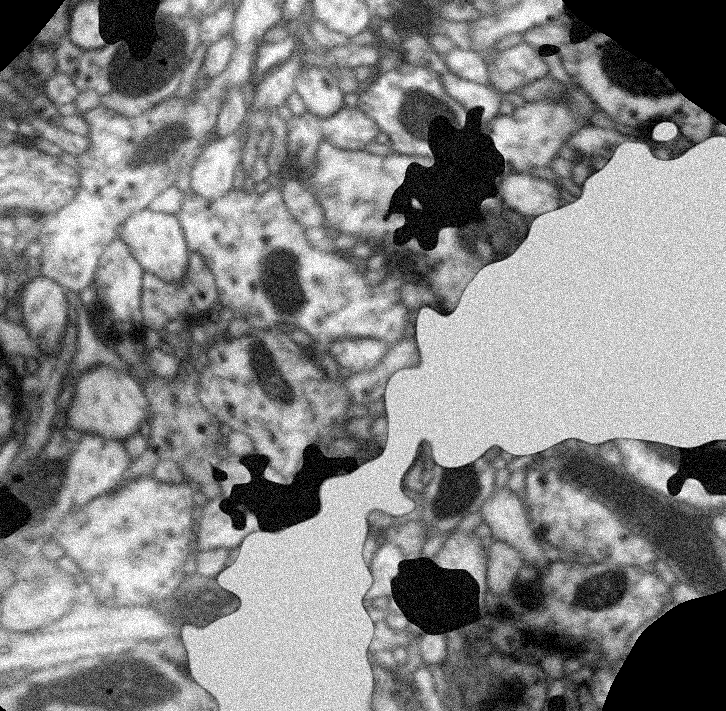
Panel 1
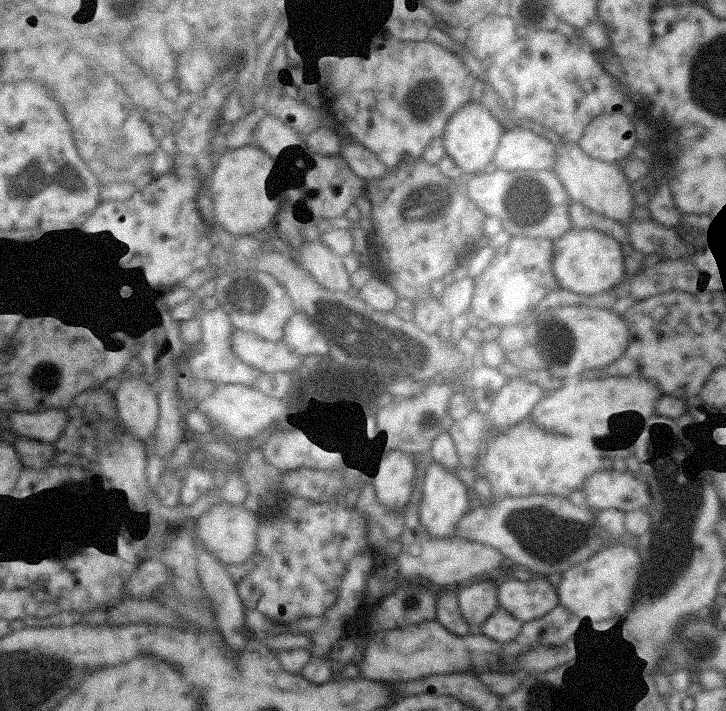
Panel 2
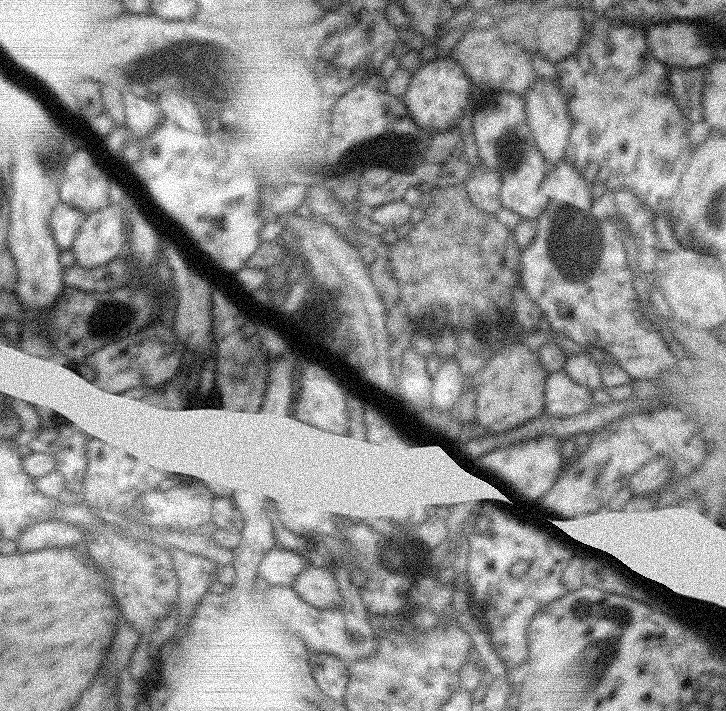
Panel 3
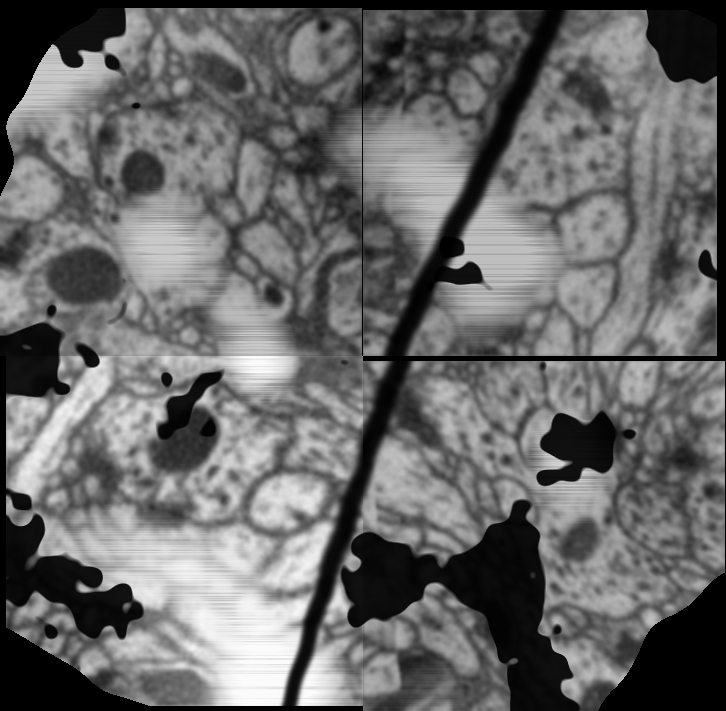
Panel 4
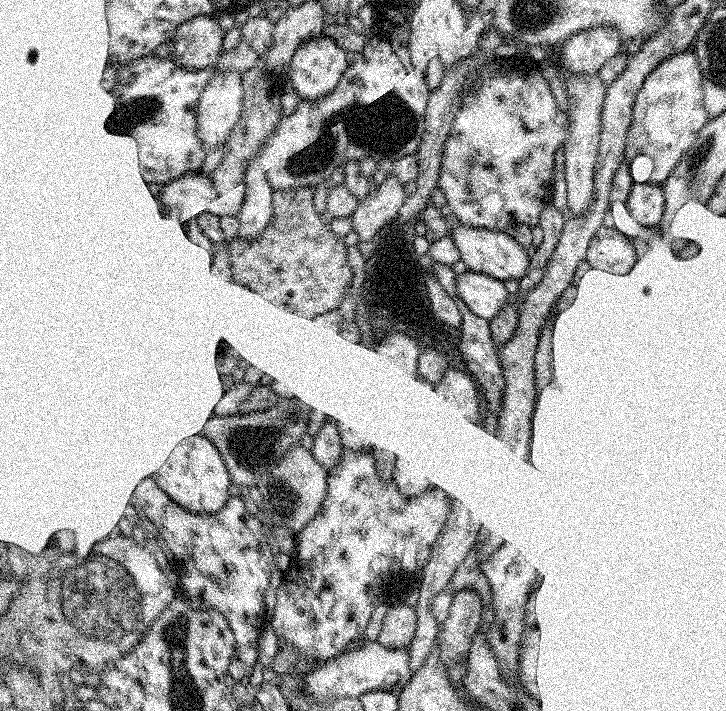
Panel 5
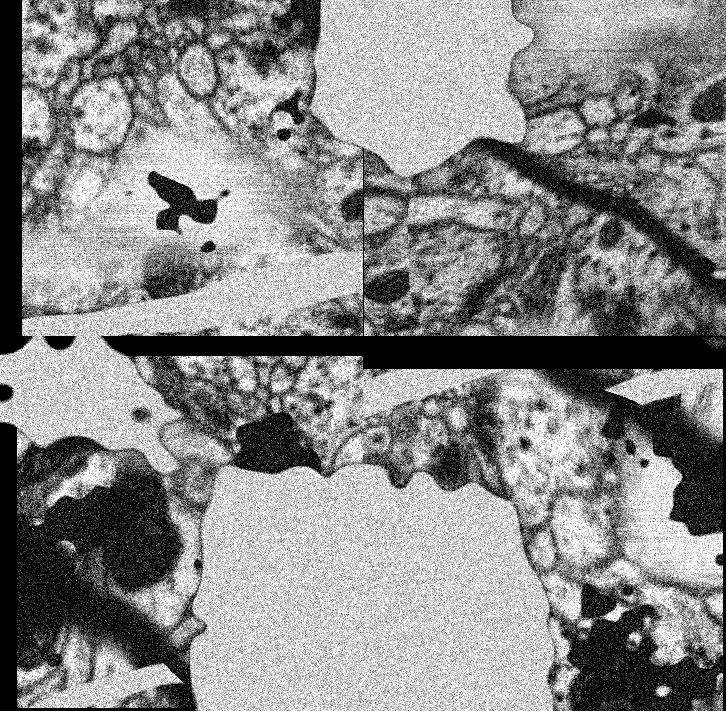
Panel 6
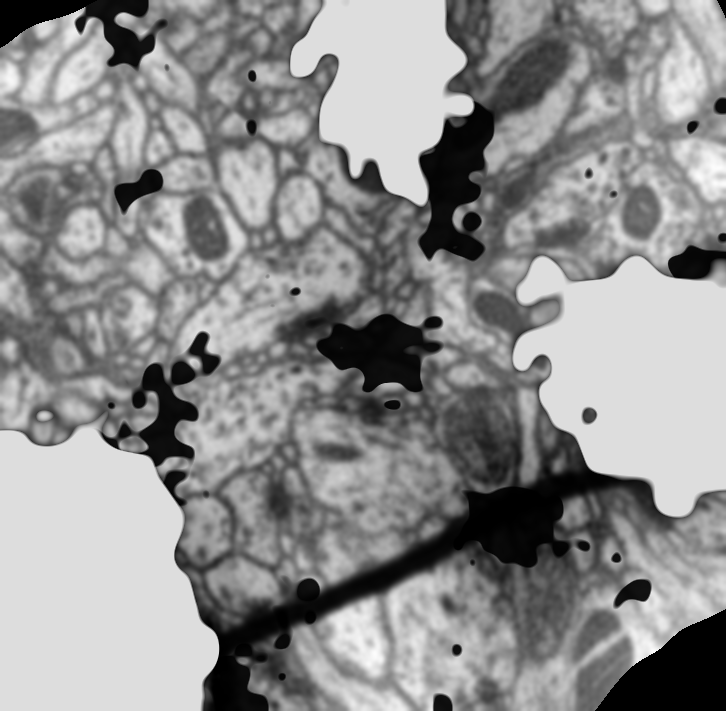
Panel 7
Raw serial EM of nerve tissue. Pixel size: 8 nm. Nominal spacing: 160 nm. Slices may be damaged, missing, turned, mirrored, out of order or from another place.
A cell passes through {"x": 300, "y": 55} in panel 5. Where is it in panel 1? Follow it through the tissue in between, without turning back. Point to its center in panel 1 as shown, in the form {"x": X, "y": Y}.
{"x": 158, "y": 241}

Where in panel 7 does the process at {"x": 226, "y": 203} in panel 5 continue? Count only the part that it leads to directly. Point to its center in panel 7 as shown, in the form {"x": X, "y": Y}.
{"x": 353, "y": 637}

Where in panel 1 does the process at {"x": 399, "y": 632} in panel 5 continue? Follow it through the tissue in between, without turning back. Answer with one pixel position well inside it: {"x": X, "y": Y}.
{"x": 505, "y": 560}

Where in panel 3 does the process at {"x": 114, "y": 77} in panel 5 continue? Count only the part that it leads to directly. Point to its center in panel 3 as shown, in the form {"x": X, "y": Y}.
{"x": 678, "y": 44}

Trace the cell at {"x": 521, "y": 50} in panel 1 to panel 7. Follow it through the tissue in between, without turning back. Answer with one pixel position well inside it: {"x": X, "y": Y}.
{"x": 185, "y": 131}

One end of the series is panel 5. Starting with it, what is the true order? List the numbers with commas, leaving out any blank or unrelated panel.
5, 3, 2, 6, 4, 7, 1

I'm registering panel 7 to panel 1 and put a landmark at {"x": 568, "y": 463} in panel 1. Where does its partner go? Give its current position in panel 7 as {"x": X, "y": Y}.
{"x": 509, "y": 200}

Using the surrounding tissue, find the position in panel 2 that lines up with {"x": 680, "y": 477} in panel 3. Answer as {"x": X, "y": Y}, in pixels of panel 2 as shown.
{"x": 177, "y": 56}

